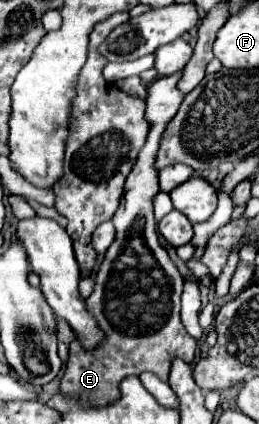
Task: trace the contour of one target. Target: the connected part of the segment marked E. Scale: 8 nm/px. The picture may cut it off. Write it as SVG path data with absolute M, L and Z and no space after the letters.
M181 73L159 77L147 87L147 121L151 123L151 131L133 171L127 177L121 205L113 215L117 235L103 257L103 263L95 275L95 289L87 299L87 305L107 339L93 351L85 351L79 341L69 345L69 361L61 379L61 393L77 397L79 403L87 407L105 407L115 403L120 398L118 385L129 375L151 371L161 381L167 381L171 361L175 357L189 365L195 359L197 341L185 331L179 317L183 277L171 263L167 251L161 247L153 219L153 199L159 193L153 163L161 133L183 101L181 91L177 89L179 77Z

